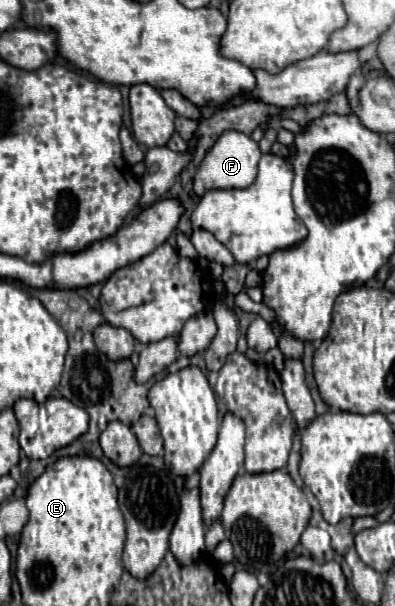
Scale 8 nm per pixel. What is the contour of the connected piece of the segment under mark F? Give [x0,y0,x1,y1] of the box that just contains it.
[194,129,260,197]

